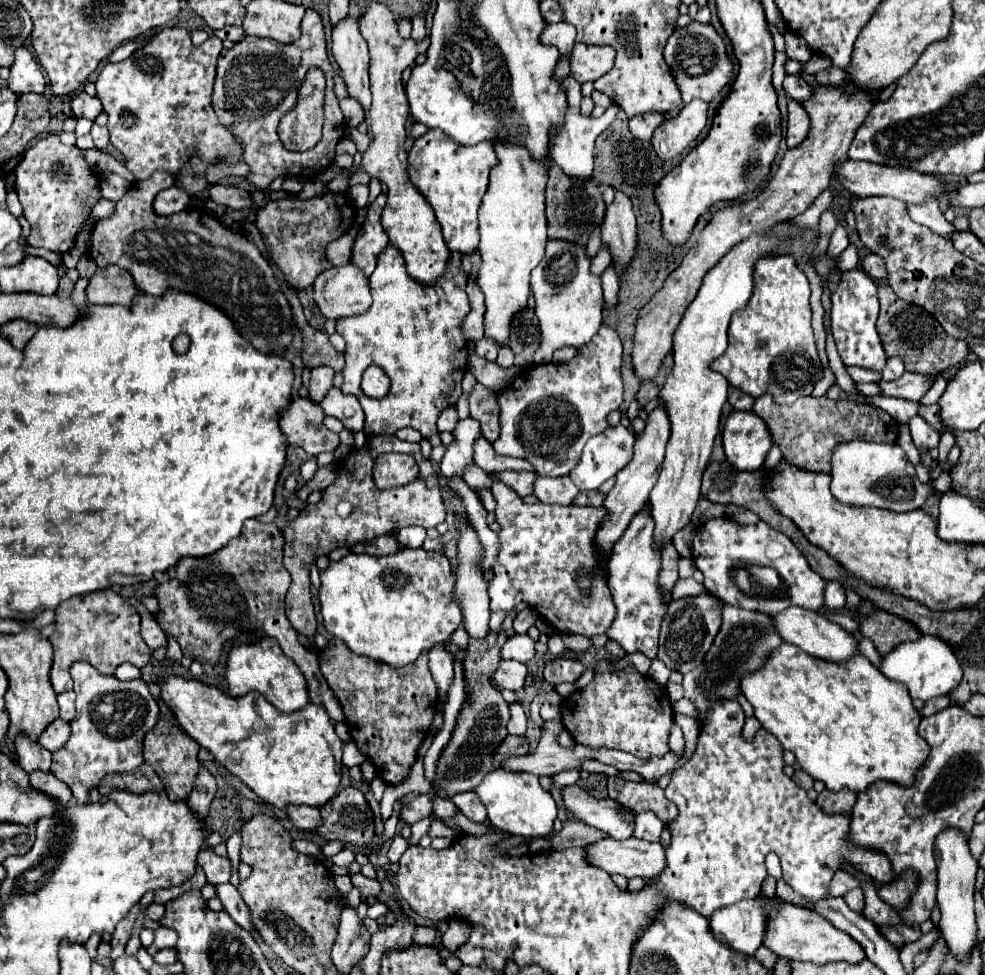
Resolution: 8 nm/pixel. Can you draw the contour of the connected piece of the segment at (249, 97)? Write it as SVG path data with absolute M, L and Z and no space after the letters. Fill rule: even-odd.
M313 9L305 11L301 21L301 37L291 45L277 45L277 41L247 35L231 49L223 49L217 59L213 109L221 125L229 127L243 141L243 159L251 167L247 181L257 189L269 187L275 177L309 177L331 165L335 159L335 147L345 137L347 125L333 93L333 67L327 57L327 41L319 13ZM309 67L319 67L327 75L325 133L311 151L293 153L279 141L277 125L279 117L289 113L297 103L301 79Z

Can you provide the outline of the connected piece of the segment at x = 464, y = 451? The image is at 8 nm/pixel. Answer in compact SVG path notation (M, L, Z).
M463 419L451 431L453 441L447 445L447 451L441 459L441 473L447 481L455 475L463 475L465 469L473 463L473 445L481 437L481 423L477 419Z

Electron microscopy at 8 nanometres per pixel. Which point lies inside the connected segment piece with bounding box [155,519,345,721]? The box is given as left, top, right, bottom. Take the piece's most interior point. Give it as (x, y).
(239, 590)

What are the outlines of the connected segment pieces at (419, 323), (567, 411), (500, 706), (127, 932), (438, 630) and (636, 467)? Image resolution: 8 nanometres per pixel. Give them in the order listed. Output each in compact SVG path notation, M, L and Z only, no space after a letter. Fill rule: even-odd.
M387 245L385 251L379 255L377 269L371 273L373 305L363 315L337 319L337 333L343 335L347 343L341 391L359 397L365 411L365 433L391 435L403 427L413 427L423 437L439 433L437 417L445 407L455 405L461 397L461 379L467 369L467 341L461 335L461 321L469 313L465 285L467 277L461 271L461 257L457 253L451 253L449 279L445 279L445 283L437 283L437 287L421 287L421 283L413 283L413 279L409 279L405 271L401 251L397 251L393 245ZM369 365L379 365L391 379L391 389L381 399L367 397L359 387L361 375Z
M601 325L597 335L585 343L577 355L567 363L547 363L525 369L505 391L499 393L501 407L501 435L493 443L495 451L509 457L519 457L529 461L537 475L541 477L563 477L569 475L581 459L583 447L589 437L599 435L609 427L607 415L621 407L623 403L623 383L621 383L621 339L617 331Z
M503 631L489 633L489 639L469 641L469 653L465 659L465 680L467 681L466 705L461 708L457 727L453 731L453 737L449 745L445 747L439 765L437 765L437 777L433 781L435 787L441 787L441 793L447 793L447 797L453 795L451 787L457 787L457 793L461 791L473 791L477 783L495 767L493 763L493 751L497 749L497 743L505 739L505 725L509 721L509 705L501 697L499 691L495 691L489 685L489 678L493 671L497 671L501 663L501 647L505 643Z
M137 903L129 913L127 917L117 925L115 933L113 933L113 939L111 939L111 945L113 945L113 953L111 953L111 959L119 959L121 955L125 955L125 945L131 937L131 931L133 931L133 925L135 925L135 919L137 915L141 913L141 905Z
M405 547L397 555L373 557L349 553L341 561L331 561L325 571L321 571L321 615L325 629L341 639L357 655L365 655L375 661L401 667L419 657L421 651L429 651L435 643L443 643L461 623L461 611L451 599L455 575L443 553L409 549Z
M659 405L653 413L649 413L649 421L647 427L641 435L637 435L637 443L635 443L635 455L631 459L629 465L625 465L619 473L617 473L617 483L615 487L609 491L607 499L605 499L605 509L609 511L609 519L601 525L601 531L597 533L597 545L603 553L611 553L611 547L619 541L619 537L625 533L627 525L631 523L633 515L643 507L643 503L649 499L649 491L653 489L653 485L657 483L657 475L663 463L663 455L665 455L665 445L669 439L669 419L663 411L663 407Z

